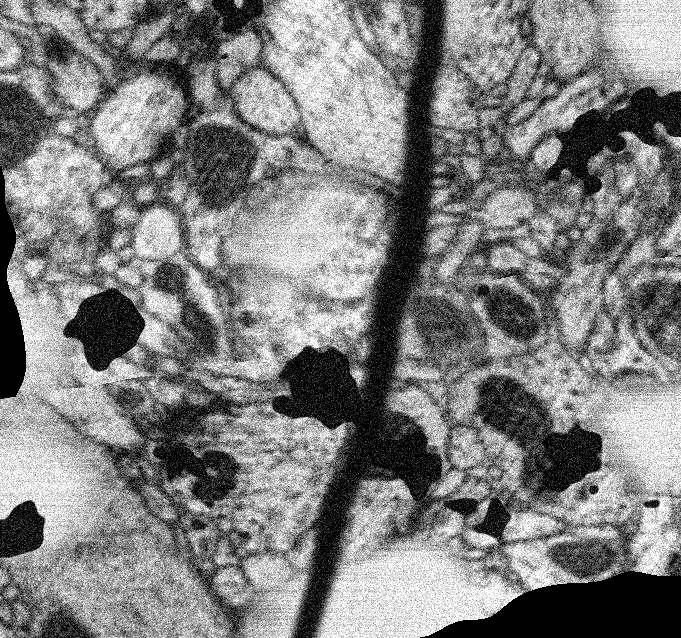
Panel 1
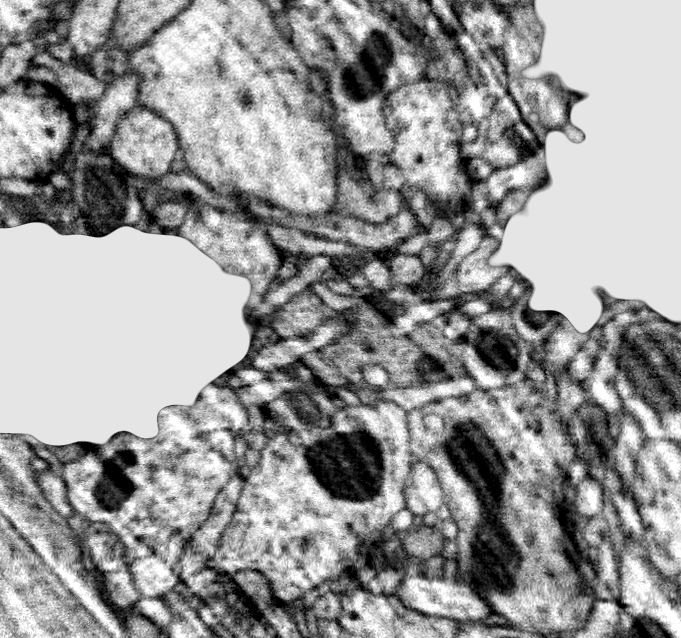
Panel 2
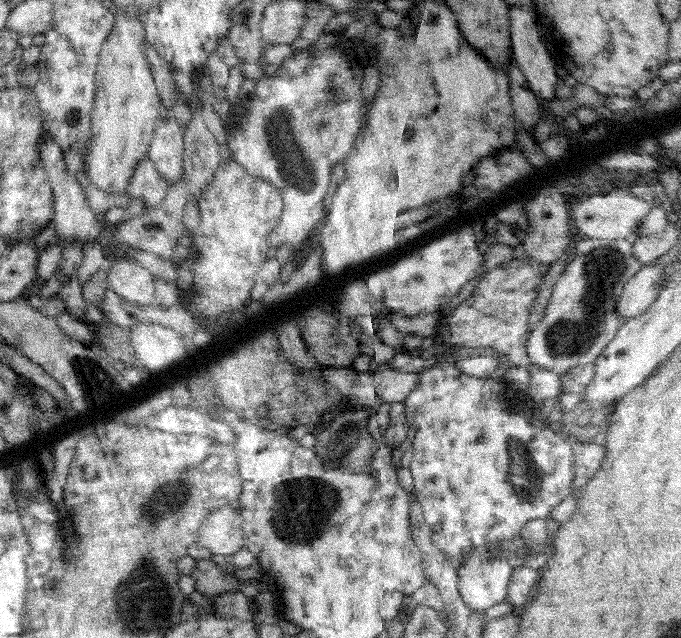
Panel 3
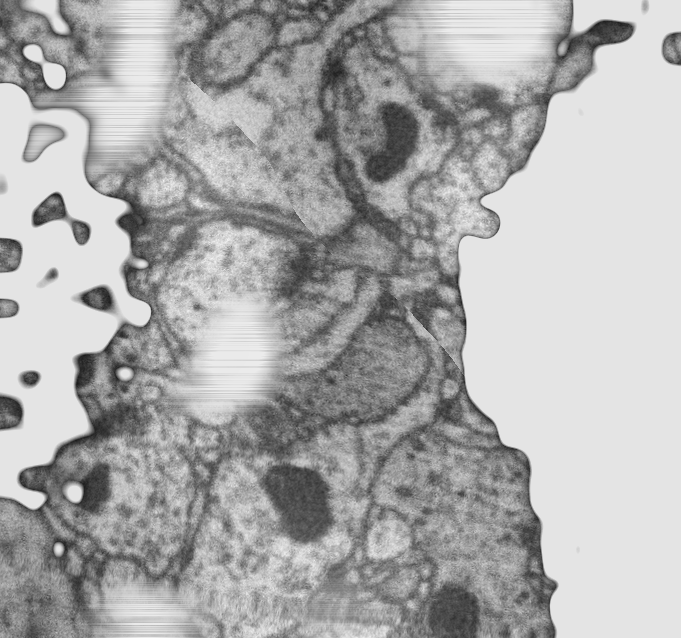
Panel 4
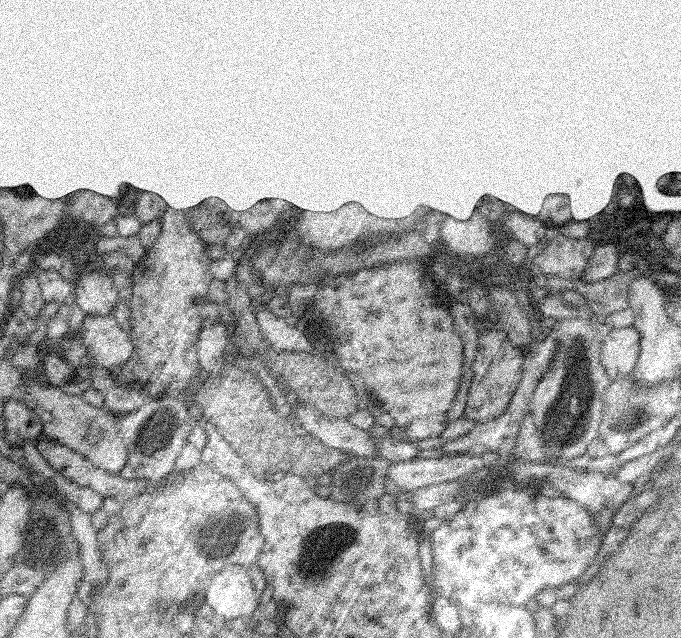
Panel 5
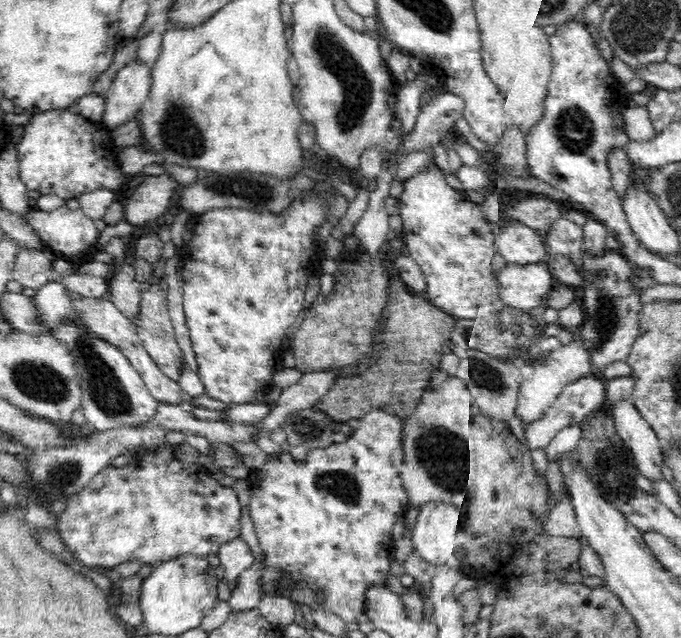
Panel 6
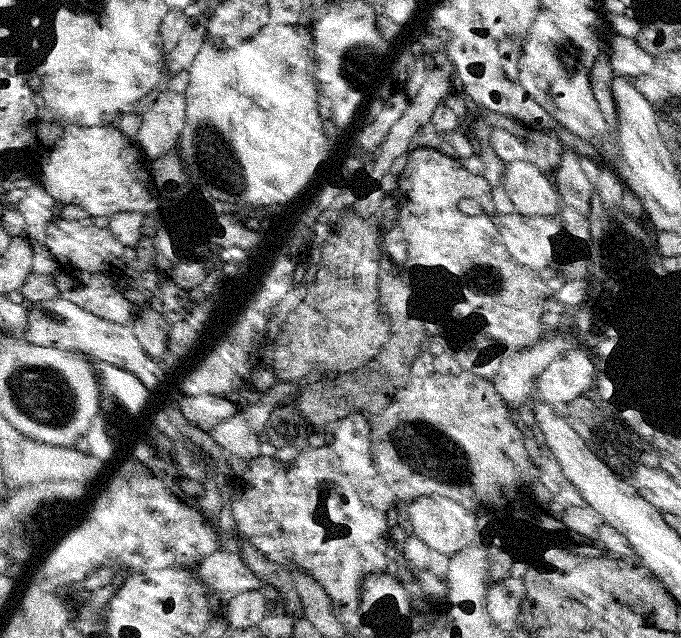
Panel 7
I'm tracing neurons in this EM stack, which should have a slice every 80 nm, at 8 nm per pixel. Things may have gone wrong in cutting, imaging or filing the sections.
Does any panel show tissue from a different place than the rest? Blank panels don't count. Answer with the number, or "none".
none

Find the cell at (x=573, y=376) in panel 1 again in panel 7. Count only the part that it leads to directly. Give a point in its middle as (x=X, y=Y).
(x=462, y=438)

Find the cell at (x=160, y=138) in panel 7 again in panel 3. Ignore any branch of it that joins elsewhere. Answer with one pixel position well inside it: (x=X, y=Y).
(x=530, y=55)

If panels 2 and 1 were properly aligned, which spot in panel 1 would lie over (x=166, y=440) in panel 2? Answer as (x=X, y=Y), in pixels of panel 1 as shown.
(x=261, y=447)

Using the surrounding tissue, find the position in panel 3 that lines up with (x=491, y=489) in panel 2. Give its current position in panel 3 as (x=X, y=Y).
(x=146, y=528)

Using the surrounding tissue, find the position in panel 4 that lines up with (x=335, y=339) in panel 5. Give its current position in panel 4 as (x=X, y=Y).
(x=282, y=282)

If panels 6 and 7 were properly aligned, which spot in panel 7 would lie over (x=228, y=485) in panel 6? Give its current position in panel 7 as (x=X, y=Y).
(x=208, y=495)

